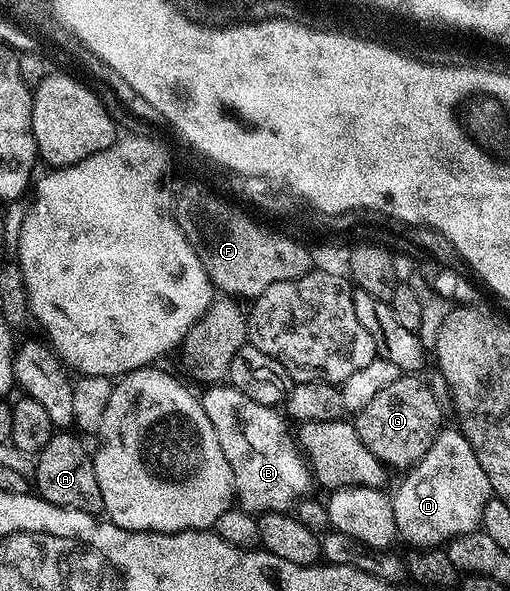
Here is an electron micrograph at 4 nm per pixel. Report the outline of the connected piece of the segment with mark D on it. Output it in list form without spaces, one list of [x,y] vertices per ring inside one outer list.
[[[447,426],[416,464],[406,469],[403,481],[390,493],[398,539],[415,550],[438,549],[466,532],[480,531],[483,511],[493,493],[485,470],[462,432]]]

